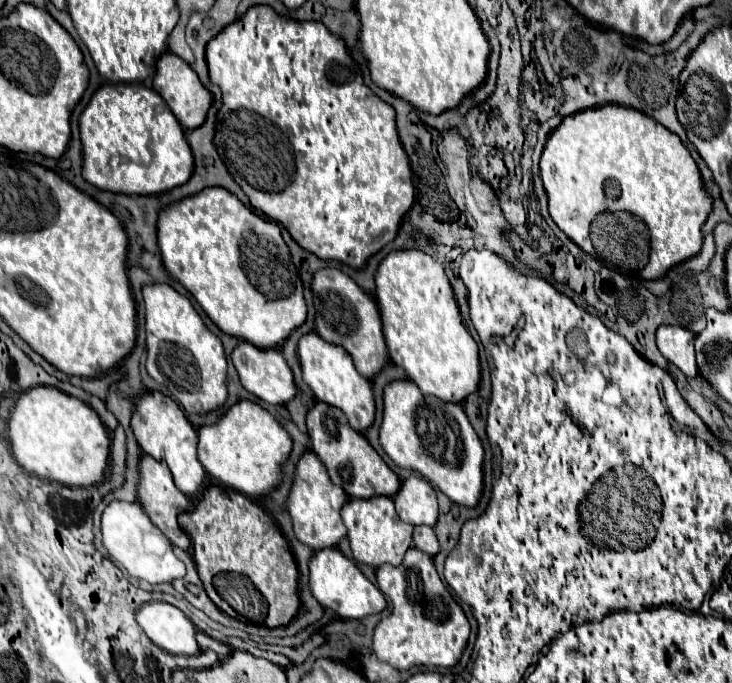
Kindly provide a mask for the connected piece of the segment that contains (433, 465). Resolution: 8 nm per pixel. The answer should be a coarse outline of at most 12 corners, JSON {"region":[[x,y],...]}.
{"region":[[409,379],[385,389],[379,441],[457,505],[477,505],[483,447],[463,405]]}

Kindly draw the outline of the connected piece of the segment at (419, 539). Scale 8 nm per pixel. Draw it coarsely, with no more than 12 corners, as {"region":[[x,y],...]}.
{"region":[[415,527],[413,545],[435,557],[439,541],[433,527]]}

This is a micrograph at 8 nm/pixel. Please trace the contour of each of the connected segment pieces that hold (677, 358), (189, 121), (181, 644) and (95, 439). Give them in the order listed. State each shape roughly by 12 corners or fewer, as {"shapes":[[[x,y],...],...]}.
{"shapes":[[[683,327],[657,329],[657,347],[685,377],[697,375],[693,341]],[[183,59],[157,61],[153,89],[187,131],[203,125],[213,95]],[[145,603],[137,623],[171,655],[201,651],[195,625],[169,603]],[[55,387],[19,395],[13,457],[37,477],[99,485],[109,431]]]}

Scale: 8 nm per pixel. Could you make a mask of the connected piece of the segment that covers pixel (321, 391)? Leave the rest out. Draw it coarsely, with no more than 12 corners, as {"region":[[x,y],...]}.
{"region":[[299,339],[303,381],[355,431],[375,419],[371,381],[343,347]]}

